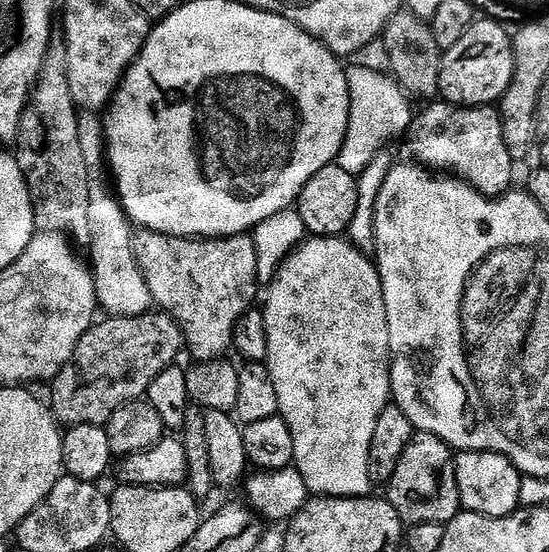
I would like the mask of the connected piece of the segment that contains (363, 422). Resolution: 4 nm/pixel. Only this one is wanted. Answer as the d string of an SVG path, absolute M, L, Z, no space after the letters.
M310 237L303 241L285 260L282 266L278 268L274 275L274 280L265 288L264 299L266 295L266 307L264 306L264 314L266 316L266 328L268 329L268 353L265 357L266 368L272 377L272 385L276 385L276 397L278 398L278 414L288 425L288 429L292 429L292 445L294 446L294 462L293 466L300 473L300 477L306 483L306 490L314 497L329 497L332 499L356 499L366 497L371 494L372 484L370 474L368 473L368 445L372 445L372 432L376 429L376 417L380 417L380 413L386 408L386 404L391 402L392 392L390 389L390 334L388 333L388 313L384 305L384 293L382 292L382 279L378 276L378 269L375 260L371 258L367 252L347 241L342 237Z

